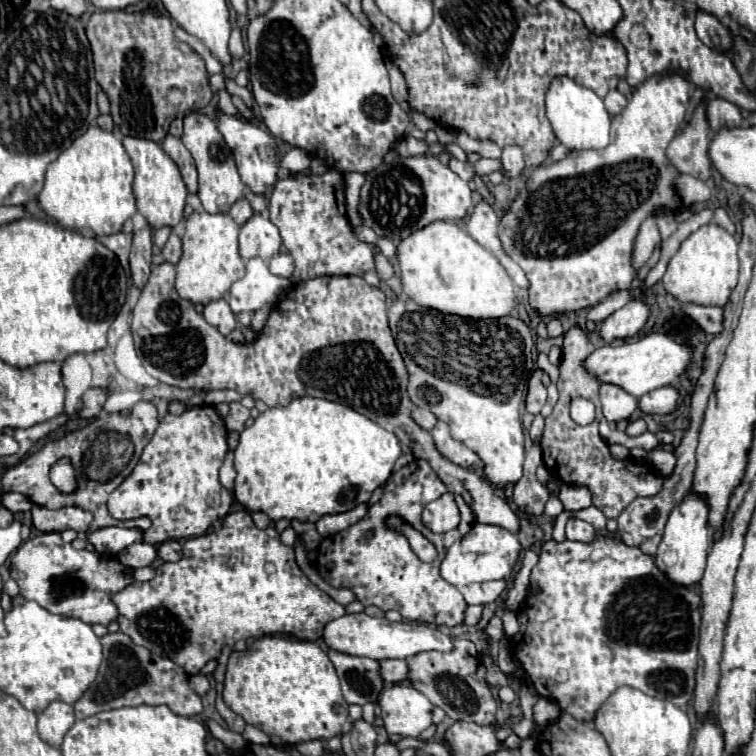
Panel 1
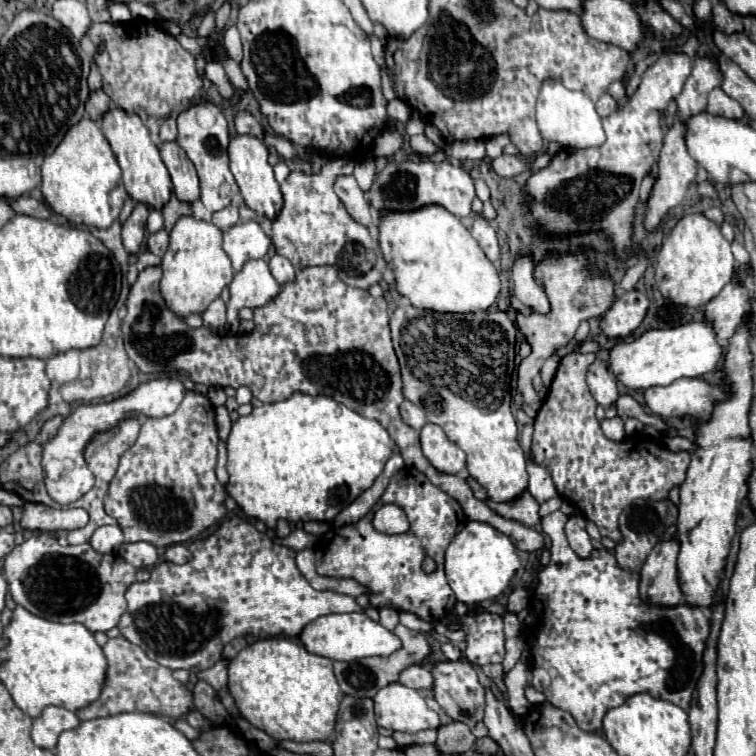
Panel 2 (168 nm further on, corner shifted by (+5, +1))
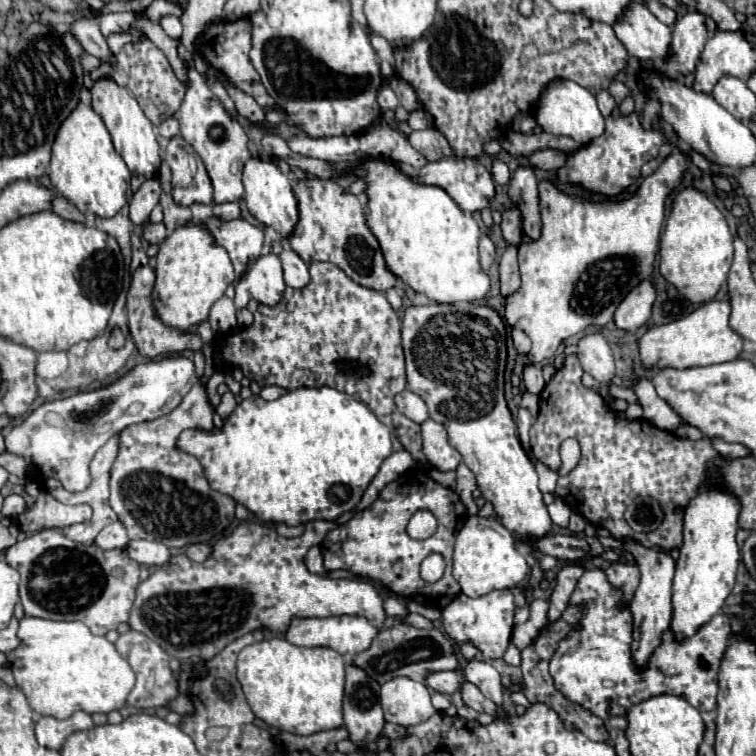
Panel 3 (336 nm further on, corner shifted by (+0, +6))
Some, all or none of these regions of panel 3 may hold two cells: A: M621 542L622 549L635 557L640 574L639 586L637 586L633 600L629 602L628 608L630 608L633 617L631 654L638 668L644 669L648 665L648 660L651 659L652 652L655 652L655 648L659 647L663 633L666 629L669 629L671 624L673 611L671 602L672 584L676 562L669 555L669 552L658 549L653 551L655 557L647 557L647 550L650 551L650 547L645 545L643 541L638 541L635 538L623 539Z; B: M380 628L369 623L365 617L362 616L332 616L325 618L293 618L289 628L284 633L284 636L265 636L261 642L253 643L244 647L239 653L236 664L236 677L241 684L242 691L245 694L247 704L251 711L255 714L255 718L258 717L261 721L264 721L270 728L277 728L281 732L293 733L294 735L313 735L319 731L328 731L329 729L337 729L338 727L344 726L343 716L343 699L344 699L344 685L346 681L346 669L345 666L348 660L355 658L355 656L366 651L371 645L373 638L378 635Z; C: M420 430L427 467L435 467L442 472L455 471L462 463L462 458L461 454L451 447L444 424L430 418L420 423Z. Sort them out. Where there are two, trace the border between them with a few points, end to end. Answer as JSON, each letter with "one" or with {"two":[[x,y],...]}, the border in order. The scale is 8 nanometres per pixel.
{"A":"one","B":{"two":[[283,638],[297,646],[329,646],[348,659]]},"C":"one"}

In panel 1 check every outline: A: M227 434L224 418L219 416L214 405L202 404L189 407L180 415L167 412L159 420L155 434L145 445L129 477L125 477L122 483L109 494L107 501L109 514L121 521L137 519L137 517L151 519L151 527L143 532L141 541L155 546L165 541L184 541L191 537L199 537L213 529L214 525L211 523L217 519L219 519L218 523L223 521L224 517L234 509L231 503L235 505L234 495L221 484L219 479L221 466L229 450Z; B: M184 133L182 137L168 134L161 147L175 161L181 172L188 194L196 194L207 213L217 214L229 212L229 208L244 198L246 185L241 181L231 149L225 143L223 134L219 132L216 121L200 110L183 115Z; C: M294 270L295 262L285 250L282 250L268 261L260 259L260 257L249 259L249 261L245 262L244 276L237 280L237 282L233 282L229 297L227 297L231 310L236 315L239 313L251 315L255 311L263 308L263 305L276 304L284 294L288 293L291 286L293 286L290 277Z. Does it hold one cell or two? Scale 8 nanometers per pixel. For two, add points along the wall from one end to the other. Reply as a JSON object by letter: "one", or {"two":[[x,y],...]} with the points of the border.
{"A":"one","B":{"two":[[180,138],[182,144],[190,152],[195,164],[197,172],[196,194]]},"C":{"two":[[267,261],[268,268],[274,274],[289,278]]}}

